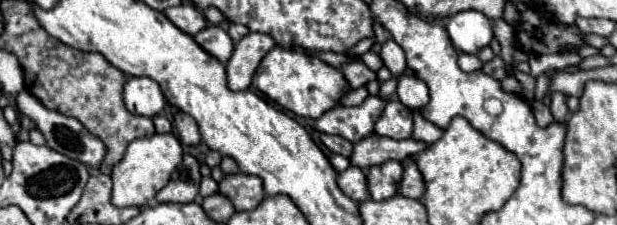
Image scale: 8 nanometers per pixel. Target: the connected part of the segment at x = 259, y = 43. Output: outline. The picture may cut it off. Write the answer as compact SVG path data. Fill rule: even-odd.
M250 32L236 46L234 54L226 64L228 86L232 90L248 90L252 76L262 62L262 58L276 46L274 38L268 34Z

